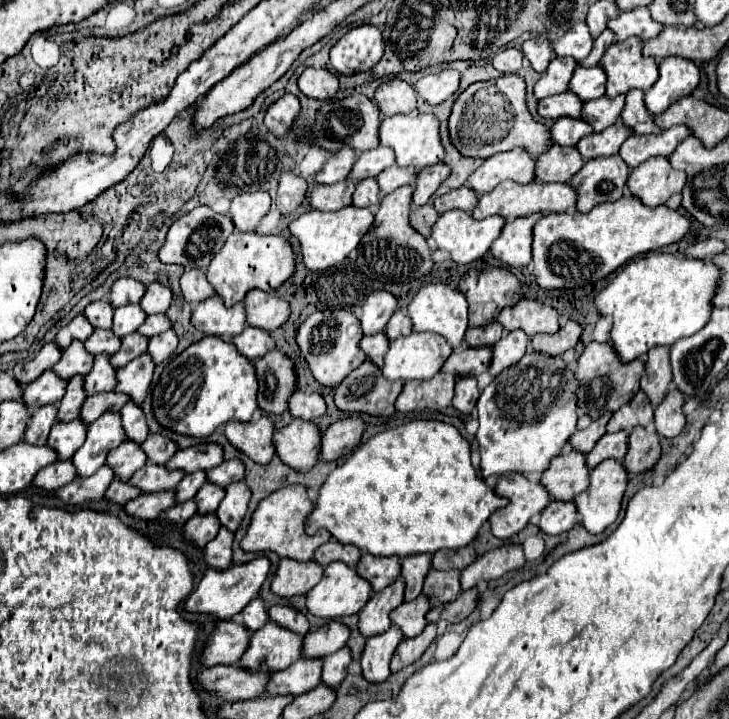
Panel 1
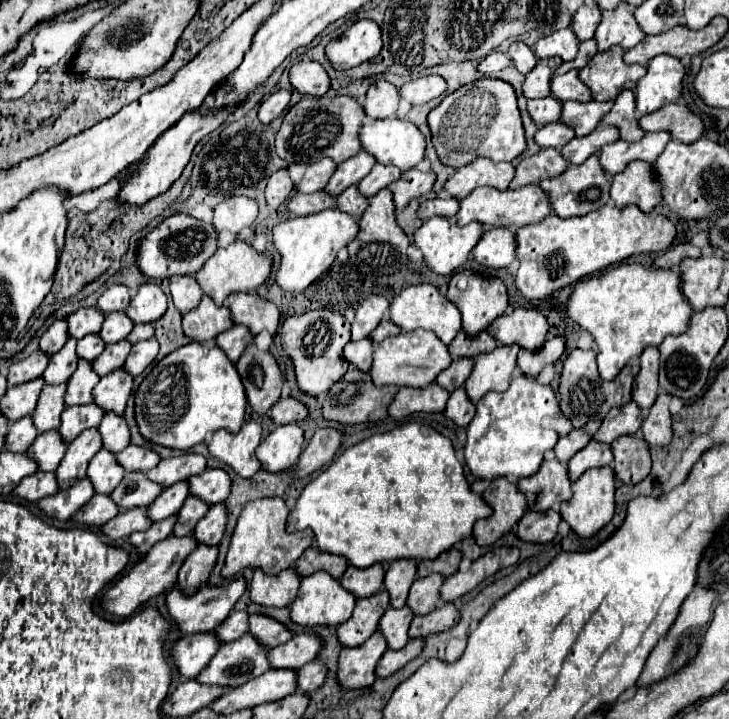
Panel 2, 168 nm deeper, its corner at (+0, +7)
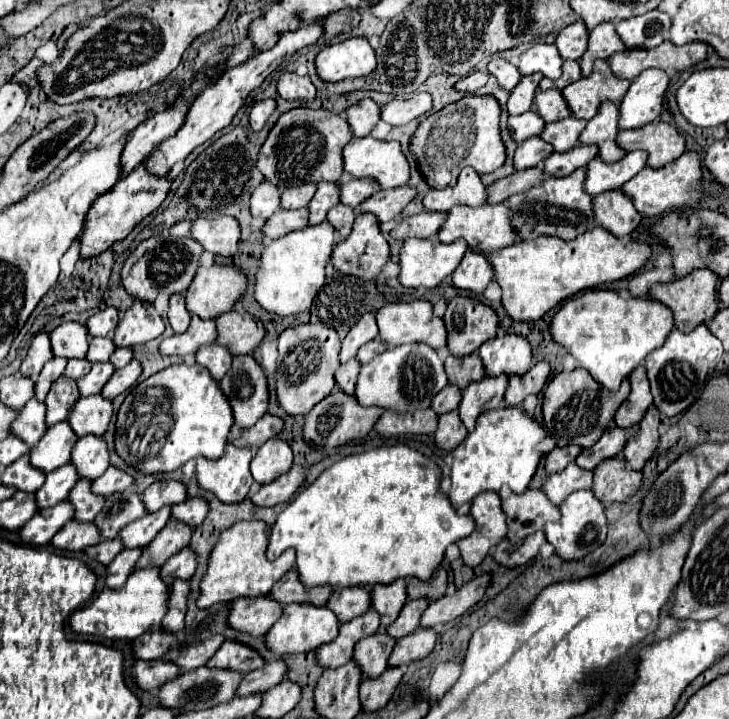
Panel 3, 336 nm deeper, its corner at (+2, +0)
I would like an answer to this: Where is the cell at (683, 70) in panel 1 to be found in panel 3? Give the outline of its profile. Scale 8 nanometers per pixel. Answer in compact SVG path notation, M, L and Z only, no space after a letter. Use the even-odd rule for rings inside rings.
M658 68L644 70L634 78L620 104L620 128L632 130L654 122L662 112L668 82L668 74Z

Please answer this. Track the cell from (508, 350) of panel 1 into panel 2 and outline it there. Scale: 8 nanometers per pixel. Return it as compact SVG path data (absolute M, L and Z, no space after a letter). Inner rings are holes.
M500 345L492 353L478 355L478 359L474 359L472 375L464 385L466 395L472 403L478 403L478 399L488 391L506 391L512 373L516 371L518 351L518 345Z

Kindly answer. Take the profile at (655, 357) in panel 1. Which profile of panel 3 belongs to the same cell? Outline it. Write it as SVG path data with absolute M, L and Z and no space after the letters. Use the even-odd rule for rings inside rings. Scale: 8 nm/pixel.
M642 364L630 374L630 382L632 382L632 392L616 412L616 424L622 428L628 428L628 426L634 426L636 422L640 422L640 418L644 418L646 410L654 402L652 394L650 394L650 380L648 380L646 368Z

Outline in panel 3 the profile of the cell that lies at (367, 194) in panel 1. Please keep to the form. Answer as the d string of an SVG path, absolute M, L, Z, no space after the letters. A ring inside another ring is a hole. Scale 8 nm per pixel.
M336 204L336 206L328 212L328 218L326 218L326 220L332 222L332 226L336 228L336 232L338 232L342 238L346 238L346 236L350 234L350 230L352 230L354 218L356 218L354 208L350 208L350 206L346 206L346 204Z

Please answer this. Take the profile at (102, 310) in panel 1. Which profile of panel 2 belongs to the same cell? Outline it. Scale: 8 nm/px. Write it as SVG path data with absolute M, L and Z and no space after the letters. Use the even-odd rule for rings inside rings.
M96 307L78 309L76 313L66 317L68 335L74 339L82 339L88 333L98 333L102 327L102 321L104 321L104 315L100 311L96 311Z

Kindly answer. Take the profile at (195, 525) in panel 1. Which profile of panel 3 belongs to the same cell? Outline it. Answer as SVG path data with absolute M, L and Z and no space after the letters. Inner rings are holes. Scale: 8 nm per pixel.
M160 568L136 570L122 588L102 590L86 608L72 614L70 626L78 634L96 634L114 640L134 640L146 630L156 630L168 612L170 586L164 586Z

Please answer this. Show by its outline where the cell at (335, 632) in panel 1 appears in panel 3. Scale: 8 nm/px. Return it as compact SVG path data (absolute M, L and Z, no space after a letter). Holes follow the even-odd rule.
M272 660L268 662L266 666L258 668L258 670L252 670L248 672L244 678L242 678L242 684L240 684L240 690L238 694L254 694L254 692L266 692L270 690L272 686L280 684L288 674L288 666L284 660Z

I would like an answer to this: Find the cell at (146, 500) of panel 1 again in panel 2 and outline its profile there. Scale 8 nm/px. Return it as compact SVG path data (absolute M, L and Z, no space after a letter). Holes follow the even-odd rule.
M132 509L132 511L118 513L110 523L102 527L102 533L108 535L110 539L122 539L134 531L146 531L146 527L150 527L146 509Z

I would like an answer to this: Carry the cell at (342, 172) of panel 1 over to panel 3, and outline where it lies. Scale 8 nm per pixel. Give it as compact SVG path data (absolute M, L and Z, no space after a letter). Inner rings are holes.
M306 182L294 188L286 188L282 192L282 208L288 210L296 210L296 208L304 208L308 206L308 202L312 200L312 196L316 194L316 182Z

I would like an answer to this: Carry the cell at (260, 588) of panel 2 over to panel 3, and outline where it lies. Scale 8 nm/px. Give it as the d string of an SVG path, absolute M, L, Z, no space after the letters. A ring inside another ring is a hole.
M270 594L256 598L238 598L230 606L228 624L236 630L260 636L274 626L280 614L282 614L282 604L270 598Z

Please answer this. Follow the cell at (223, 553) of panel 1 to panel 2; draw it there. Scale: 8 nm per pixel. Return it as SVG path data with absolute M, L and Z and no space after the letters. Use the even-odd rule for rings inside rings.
M200 545L196 551L192 551L180 571L178 571L178 587L190 597L194 595L202 583L206 583L212 567L214 567L214 561L216 561L216 555L218 555L218 549L216 547L208 547L208 545Z

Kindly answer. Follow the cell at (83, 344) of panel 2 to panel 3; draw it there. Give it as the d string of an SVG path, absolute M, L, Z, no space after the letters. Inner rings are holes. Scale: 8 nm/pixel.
M72 358L70 362L68 362L68 366L66 366L66 376L72 376L72 378L82 378L82 376L86 376L88 372L90 372L90 368L92 368L92 362L88 360L88 358Z

